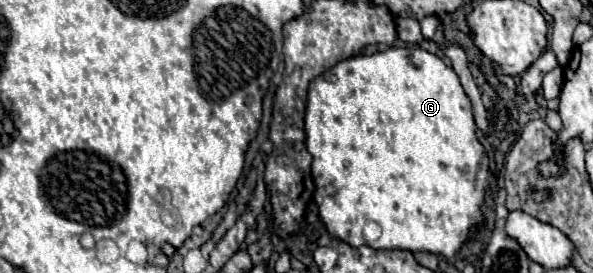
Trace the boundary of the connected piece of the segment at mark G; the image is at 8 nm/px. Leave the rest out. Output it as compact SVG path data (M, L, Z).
M389 47L386 51L380 51L374 55L356 55L356 57L344 59L342 63L322 73L318 79L314 79L314 83L310 83L304 121L306 121L306 147L308 147L308 153L312 155L312 175L318 181L318 189L314 197L318 203L318 213L326 229L330 231L330 235L354 247L360 247L360 245L368 245L373 249L398 247L398 249L408 249L412 253L430 251L444 257L454 257L454 253L470 237L472 225L482 223L480 205L484 201L488 179L490 179L488 155L484 147L478 143L474 133L476 125L472 117L470 99L464 93L454 69L448 67L438 55L428 53L420 47Z

